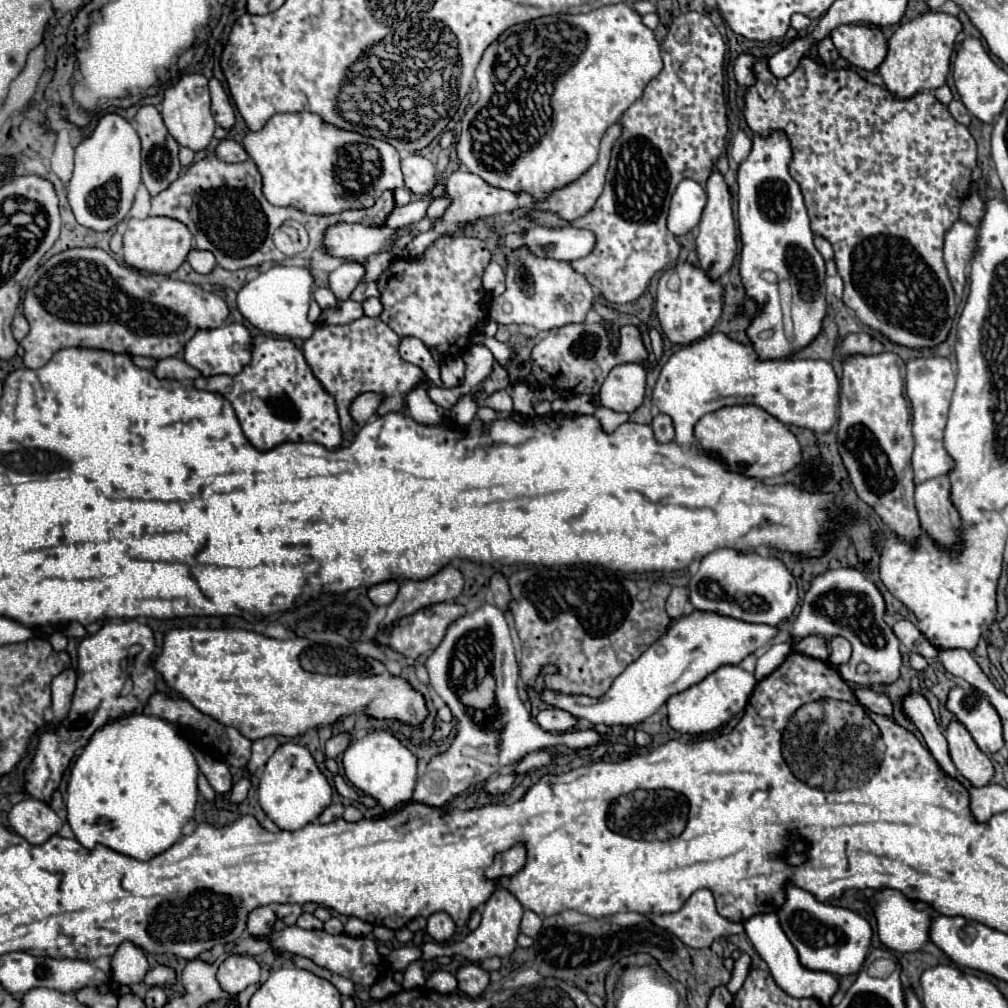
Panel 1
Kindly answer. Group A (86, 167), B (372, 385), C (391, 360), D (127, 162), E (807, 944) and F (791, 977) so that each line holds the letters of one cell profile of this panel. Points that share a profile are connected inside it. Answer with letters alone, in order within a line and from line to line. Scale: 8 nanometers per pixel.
A D
B C
E
F

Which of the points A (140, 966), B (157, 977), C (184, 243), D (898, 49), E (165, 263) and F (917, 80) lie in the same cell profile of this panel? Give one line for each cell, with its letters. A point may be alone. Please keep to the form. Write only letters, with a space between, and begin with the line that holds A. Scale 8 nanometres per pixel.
A
B
C E
D F

